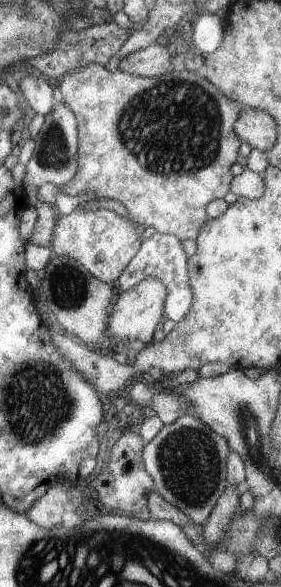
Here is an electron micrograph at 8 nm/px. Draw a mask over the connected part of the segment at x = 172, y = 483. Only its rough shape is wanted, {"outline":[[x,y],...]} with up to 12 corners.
{"outline":[[193,414],[144,444],[154,490],[203,525],[229,448]]}

